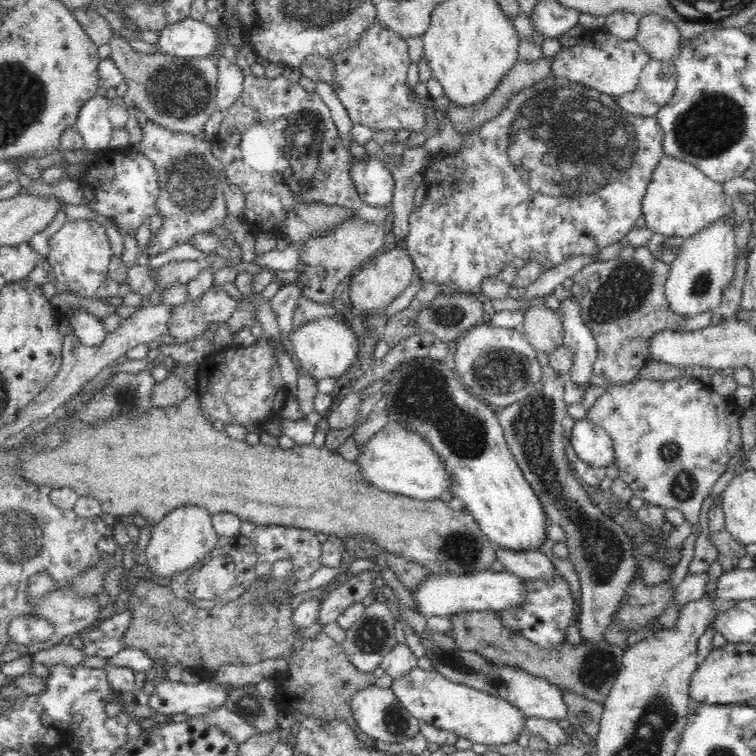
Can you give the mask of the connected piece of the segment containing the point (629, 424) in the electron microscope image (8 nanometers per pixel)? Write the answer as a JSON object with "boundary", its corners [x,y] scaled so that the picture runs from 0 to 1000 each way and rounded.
{"boundary":[[[913,495],[888,504],[844,496],[828,508],[804,511],[775,549],[811,582],[819,631],[839,649],[839,656],[878,675],[897,673],[917,694],[925,692],[931,661],[980,590],[979,552],[976,545],[968,545],[962,525],[944,519],[931,501]]]}

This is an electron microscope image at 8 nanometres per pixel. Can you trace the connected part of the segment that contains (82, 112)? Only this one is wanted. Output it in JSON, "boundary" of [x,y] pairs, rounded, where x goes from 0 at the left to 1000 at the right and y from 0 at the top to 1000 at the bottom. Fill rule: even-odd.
{"boundary":[[[124,127],[104,144],[99,165],[116,200],[130,200],[135,204],[142,201],[140,193],[148,183],[148,172],[152,171],[144,155],[144,140],[140,128]]]}

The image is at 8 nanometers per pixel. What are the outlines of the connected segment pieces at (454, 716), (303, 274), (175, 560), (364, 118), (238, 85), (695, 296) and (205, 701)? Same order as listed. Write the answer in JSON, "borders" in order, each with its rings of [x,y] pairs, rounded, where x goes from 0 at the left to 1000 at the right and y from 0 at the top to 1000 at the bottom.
{"borders":[[[[546,884],[537,894],[522,898],[519,913],[541,944],[566,958],[601,968],[626,984],[663,985],[685,979],[697,966],[696,947],[683,933],[661,921],[593,899],[579,888]]],[[[463,287],[444,300],[443,306],[397,323],[403,332],[398,336],[392,354],[396,362],[392,372],[398,376],[402,390],[421,401],[439,402],[450,372],[497,339],[500,331],[508,328],[516,306],[508,294],[497,296],[480,288]]],[[[261,668],[233,672],[209,690],[201,702],[201,712],[190,728],[194,753],[202,762],[225,765],[269,741],[286,724],[290,712],[275,675]]],[[[505,30],[484,40],[474,57],[437,77],[440,85],[439,115],[462,149],[467,164],[479,164],[495,173],[538,172],[558,176],[570,160],[560,139],[544,128],[538,101],[545,90],[538,53]]],[[[291,74],[288,93],[288,143],[298,148],[320,126],[324,102],[320,91],[295,74]]],[[[950,292],[929,303],[925,311],[905,316],[897,339],[885,349],[885,364],[880,373],[880,392],[886,410],[894,417],[915,421],[929,413],[950,413],[958,381],[971,368],[974,357],[971,308],[963,292]]],[[[216,898],[197,919],[196,933],[213,944],[249,944],[267,948],[299,931],[303,913],[284,901],[243,905]]]]}

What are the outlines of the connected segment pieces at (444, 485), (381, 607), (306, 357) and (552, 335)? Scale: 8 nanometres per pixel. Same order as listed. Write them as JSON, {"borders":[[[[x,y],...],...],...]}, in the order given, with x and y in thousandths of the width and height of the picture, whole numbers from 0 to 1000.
{"borders":[[[[516,556],[474,594],[478,599],[470,610],[480,622],[478,626],[503,649],[558,663],[578,661],[587,651],[598,651],[599,630],[590,619],[589,608],[562,577],[532,563],[525,556]]],[[[492,798],[483,804],[479,815],[458,833],[458,847],[451,854],[458,861],[463,876],[479,889],[493,889],[503,881],[505,872],[525,854],[521,825],[525,817],[511,798]]],[[[429,419],[421,423],[406,426],[392,437],[386,437],[382,448],[389,456],[394,484],[407,493],[418,504],[430,500],[450,500],[460,492],[466,479],[474,474],[476,452],[471,442],[456,426],[444,421]]],[[[706,403],[694,413],[692,429],[702,456],[725,472],[733,462],[746,456],[746,435],[735,411],[720,403]]]]}

